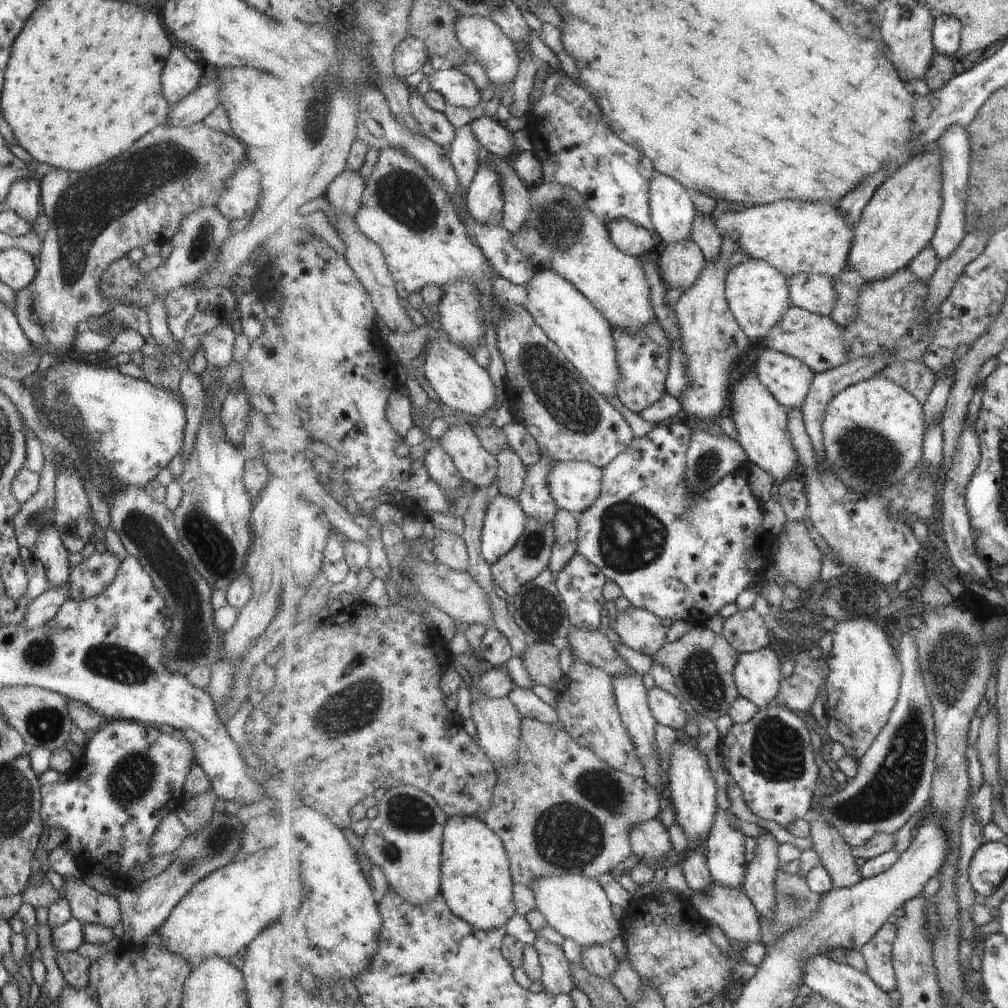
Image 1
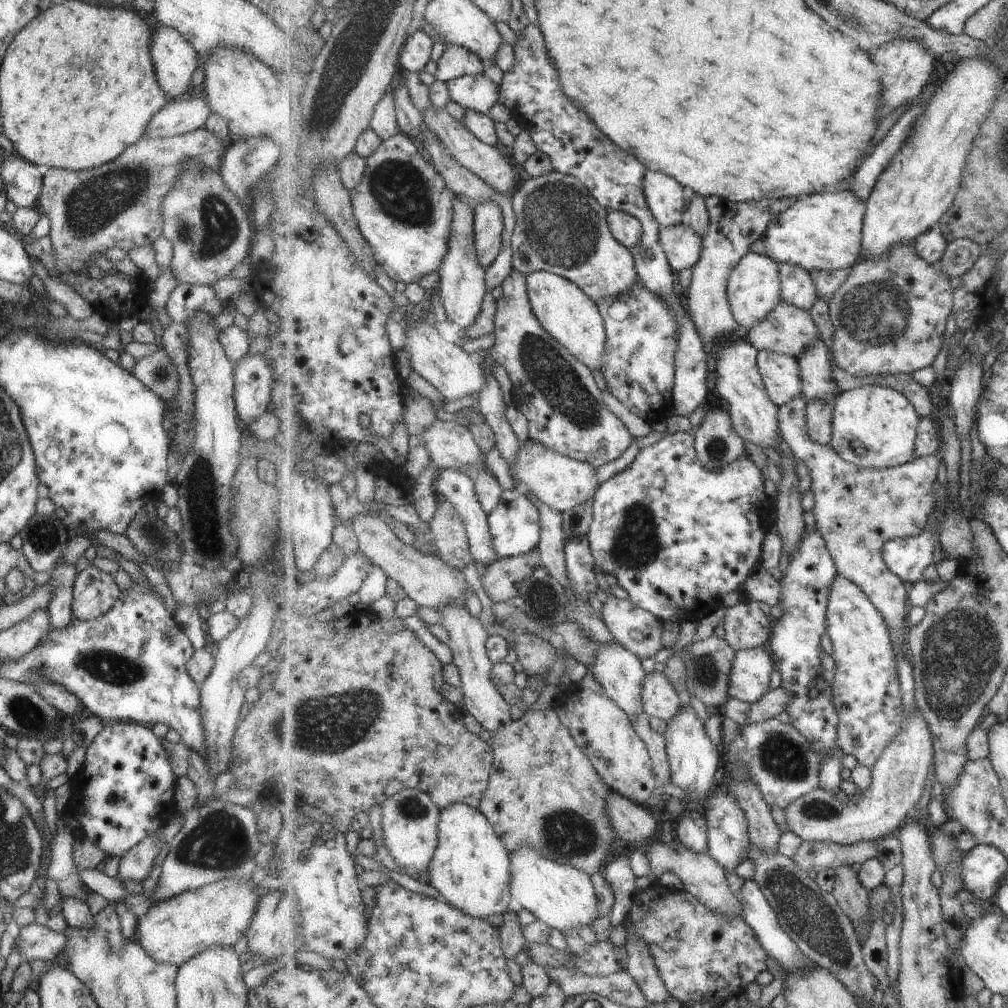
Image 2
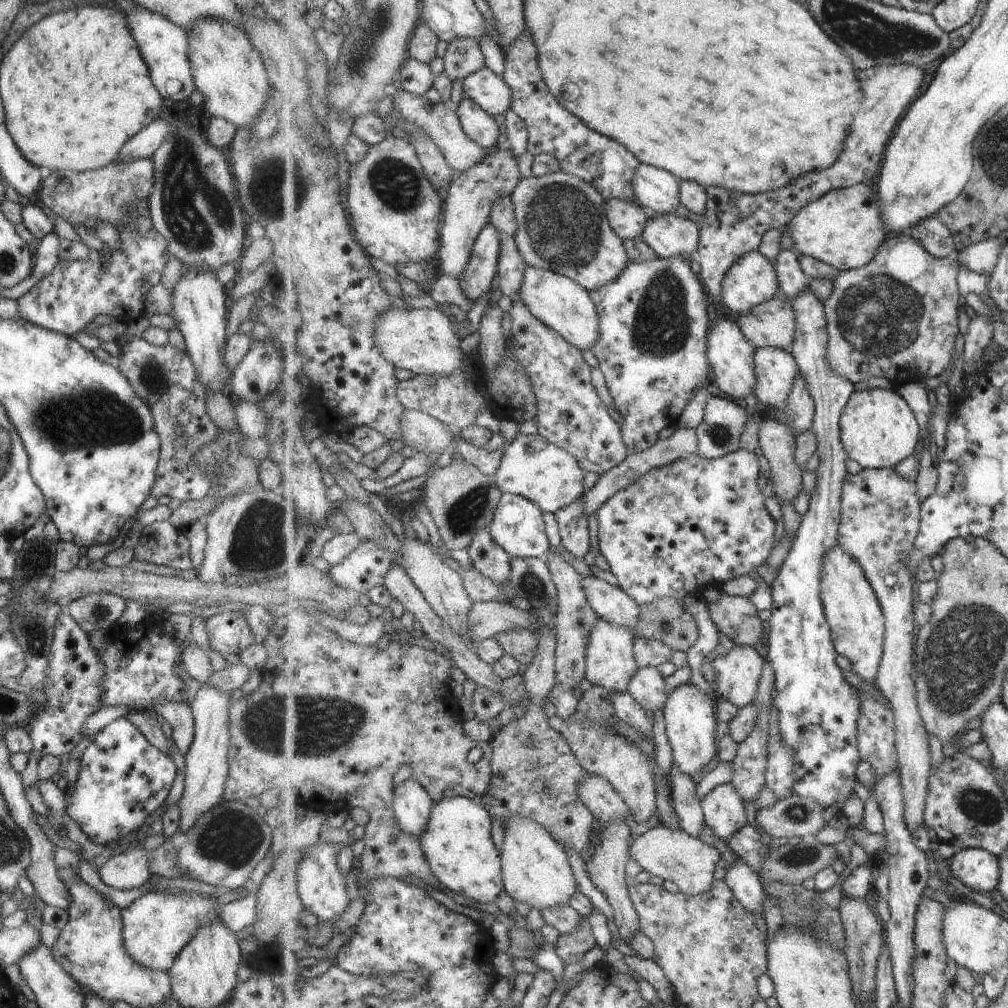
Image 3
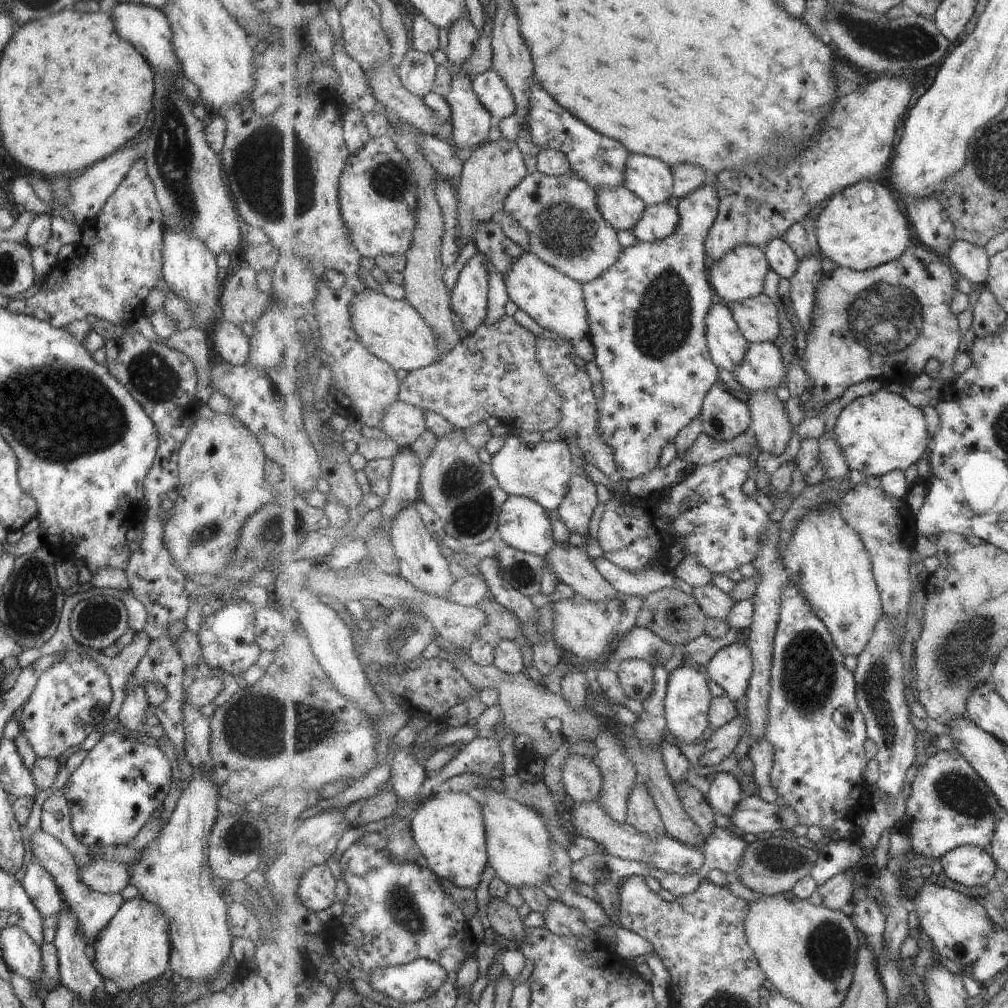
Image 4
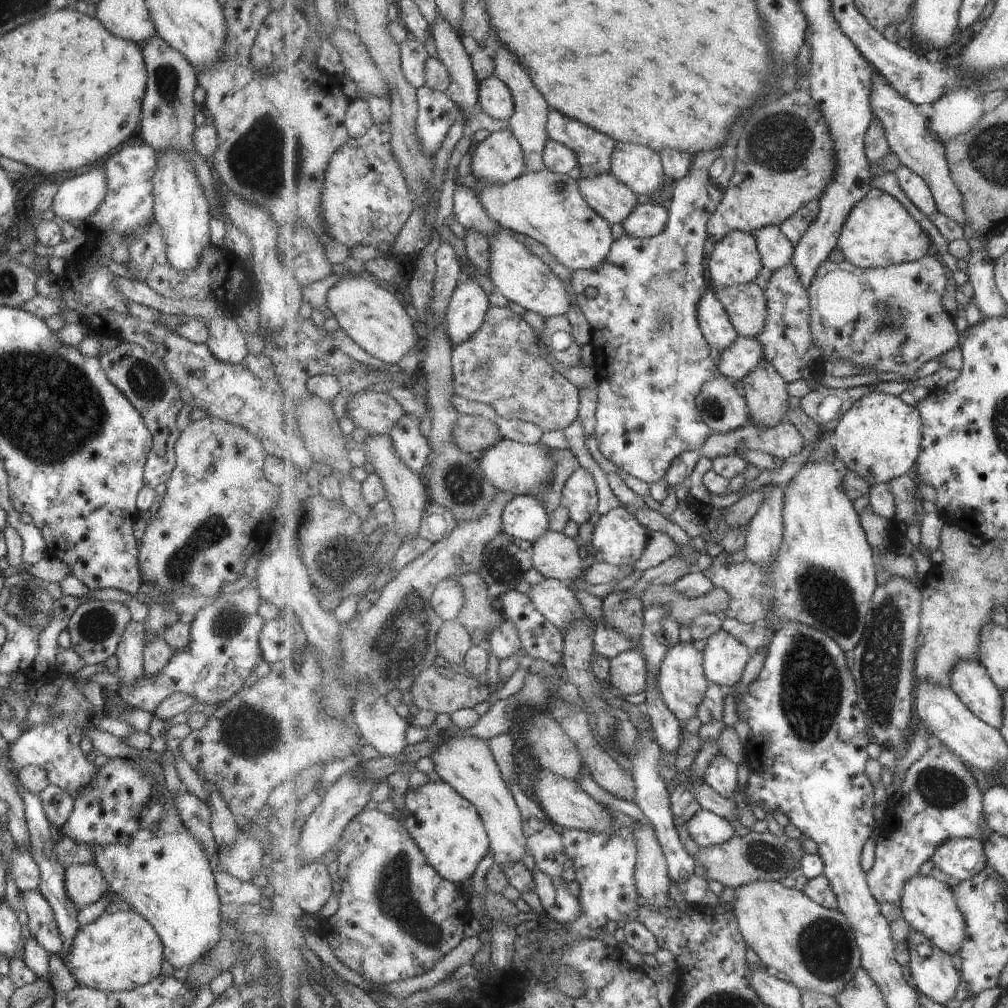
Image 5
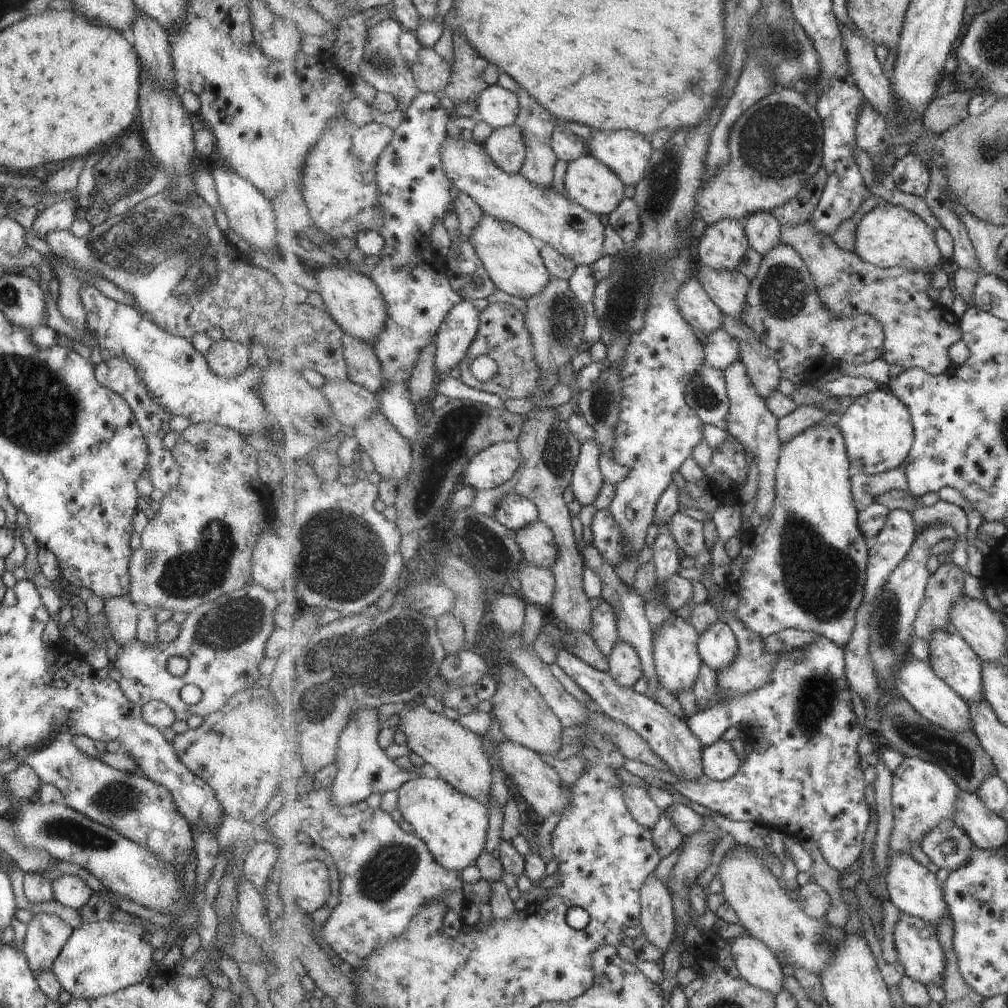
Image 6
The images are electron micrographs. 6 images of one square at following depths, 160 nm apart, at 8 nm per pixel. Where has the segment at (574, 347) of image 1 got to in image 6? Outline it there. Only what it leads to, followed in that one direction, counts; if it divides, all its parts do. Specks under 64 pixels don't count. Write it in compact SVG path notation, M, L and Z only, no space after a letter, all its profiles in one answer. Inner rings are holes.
M484 213L469 240L489 271L496 288L503 292L527 300L537 292L541 293L550 283L552 274L539 251L536 239L521 227Z

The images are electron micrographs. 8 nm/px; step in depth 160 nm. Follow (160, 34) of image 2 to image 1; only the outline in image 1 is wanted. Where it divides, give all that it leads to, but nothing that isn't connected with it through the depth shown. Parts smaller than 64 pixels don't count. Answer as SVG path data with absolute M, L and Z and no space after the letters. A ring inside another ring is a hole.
M171 47L160 74L162 95L168 104L172 105L189 94L201 75L201 64L189 60L183 49Z

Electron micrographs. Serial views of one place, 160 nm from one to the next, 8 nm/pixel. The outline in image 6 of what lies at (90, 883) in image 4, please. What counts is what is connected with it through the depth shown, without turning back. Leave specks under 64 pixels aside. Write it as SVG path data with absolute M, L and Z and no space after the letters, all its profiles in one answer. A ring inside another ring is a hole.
M62 875L52 882L54 900L75 912L89 898L92 890L78 876Z

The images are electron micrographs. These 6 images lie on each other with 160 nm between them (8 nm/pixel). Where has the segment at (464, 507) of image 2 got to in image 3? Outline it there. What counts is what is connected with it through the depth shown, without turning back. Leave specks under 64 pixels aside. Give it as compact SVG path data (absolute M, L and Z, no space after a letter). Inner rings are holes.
M489 529L480 530L468 548L473 566L497 584L509 583L512 556L493 538Z

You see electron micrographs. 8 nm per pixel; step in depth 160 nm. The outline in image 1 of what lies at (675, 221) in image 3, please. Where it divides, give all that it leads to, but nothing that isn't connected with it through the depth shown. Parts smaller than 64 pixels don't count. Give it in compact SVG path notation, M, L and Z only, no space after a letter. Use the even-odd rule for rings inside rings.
M687 239L663 246L659 266L668 288L685 291L698 281L706 262L701 247L693 239Z

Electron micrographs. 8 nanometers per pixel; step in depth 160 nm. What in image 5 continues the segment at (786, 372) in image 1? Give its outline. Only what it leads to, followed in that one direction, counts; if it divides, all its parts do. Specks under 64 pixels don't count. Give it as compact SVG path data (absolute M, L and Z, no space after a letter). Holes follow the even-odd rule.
M739 335L729 349L719 351L718 369L729 380L743 380L766 356L759 337Z

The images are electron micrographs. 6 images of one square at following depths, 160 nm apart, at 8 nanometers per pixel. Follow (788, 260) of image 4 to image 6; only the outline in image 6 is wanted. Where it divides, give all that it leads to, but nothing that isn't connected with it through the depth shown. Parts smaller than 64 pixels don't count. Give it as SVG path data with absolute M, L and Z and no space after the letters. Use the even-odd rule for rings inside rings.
M756 212L740 220L749 237L750 246L762 256L774 246L783 243L781 240L781 224L770 212Z

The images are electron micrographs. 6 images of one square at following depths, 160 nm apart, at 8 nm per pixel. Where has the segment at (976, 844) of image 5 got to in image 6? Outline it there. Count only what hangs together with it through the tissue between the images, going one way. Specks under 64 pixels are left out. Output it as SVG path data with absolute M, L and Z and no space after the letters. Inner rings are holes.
M953 819L941 821L926 832L920 846L935 865L949 871L965 867L975 848L970 835L957 826Z

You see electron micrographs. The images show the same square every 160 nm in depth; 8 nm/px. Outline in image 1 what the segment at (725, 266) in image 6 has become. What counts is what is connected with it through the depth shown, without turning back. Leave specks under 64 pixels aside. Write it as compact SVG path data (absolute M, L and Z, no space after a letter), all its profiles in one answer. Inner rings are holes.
M745 258L726 276L726 295L731 310L749 338L767 338L770 330L783 321L787 309L794 306L786 275L770 262Z

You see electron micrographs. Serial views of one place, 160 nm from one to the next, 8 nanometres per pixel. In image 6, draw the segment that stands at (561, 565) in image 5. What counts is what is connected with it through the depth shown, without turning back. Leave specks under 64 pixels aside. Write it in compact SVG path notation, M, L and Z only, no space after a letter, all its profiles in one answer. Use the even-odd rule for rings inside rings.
M541 519L517 531L516 541L524 558L531 564L550 569L558 557L554 531Z

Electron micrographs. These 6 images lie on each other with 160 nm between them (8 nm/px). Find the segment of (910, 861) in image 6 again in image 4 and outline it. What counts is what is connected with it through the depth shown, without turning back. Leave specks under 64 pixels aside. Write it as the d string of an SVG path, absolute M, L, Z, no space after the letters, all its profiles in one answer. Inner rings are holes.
M928 883L920 888L913 902L916 905L919 930L932 938L939 954L951 959L964 970L979 960L995 926L983 908L982 901L964 896L951 888Z

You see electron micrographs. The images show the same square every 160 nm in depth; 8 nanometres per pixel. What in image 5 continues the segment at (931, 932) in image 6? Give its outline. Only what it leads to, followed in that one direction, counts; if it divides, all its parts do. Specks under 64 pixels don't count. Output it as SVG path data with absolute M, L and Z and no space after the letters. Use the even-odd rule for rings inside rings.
M910 928L903 943L910 954L910 961L907 965L915 987L931 1000L942 1005L947 1004L949 1000L953 1000L955 992L964 987L961 972L954 965L953 956L947 951L941 950L926 934L919 932L917 929Z

